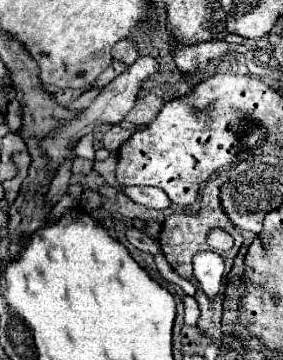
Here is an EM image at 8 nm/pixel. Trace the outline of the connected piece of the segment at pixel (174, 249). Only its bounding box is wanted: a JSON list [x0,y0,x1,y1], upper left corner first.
[160,170,242,286]

